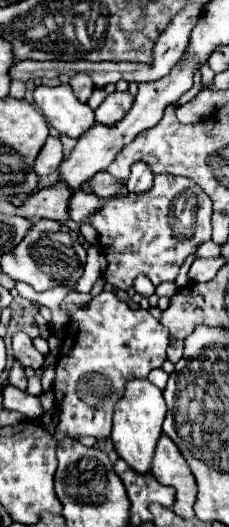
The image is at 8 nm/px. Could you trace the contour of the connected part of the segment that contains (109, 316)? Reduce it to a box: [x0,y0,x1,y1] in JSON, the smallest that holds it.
[53,290,169,436]

